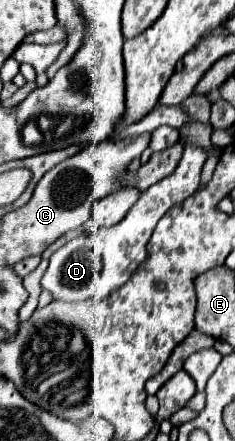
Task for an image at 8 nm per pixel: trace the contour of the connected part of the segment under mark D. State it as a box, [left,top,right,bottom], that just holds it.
[42,145,206,301]

